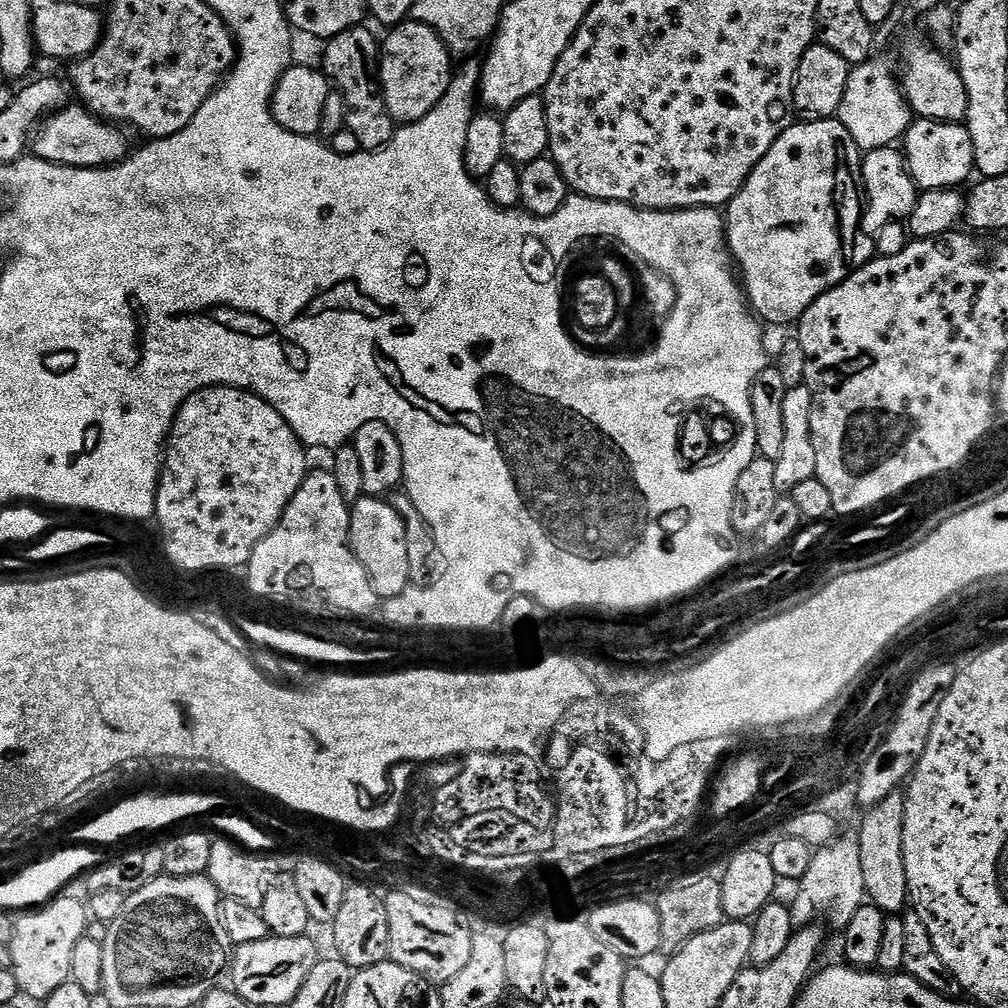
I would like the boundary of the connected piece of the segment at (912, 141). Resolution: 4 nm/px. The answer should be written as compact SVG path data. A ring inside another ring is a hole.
M913 119L904 135L902 151L917 189L925 192L943 188L956 190L961 187L959 184L967 185L973 179L971 176L974 176L976 167L974 142L963 123L947 124L944 120Z

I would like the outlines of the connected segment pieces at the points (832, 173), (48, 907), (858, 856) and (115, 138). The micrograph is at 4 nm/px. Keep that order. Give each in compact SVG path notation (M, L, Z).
M840 119L796 122L770 146L766 158L758 162L736 197L728 201L726 247L742 273L750 306L761 321L769 320L772 324L799 321L818 297L877 255L877 241L867 236L862 227L861 163L860 148Z
M60 894L47 904L28 910L16 924L12 932L12 940L8 944L10 957L13 959L12 973L21 993L32 1000L43 1002L47 1000L58 986L72 979L70 961L74 959L74 946L85 939L85 932L90 921L90 908L76 896Z
M841 835L834 843L812 853L810 870L795 885L796 897L790 900L792 922L796 926L807 926L819 921L819 916L829 916L837 929L843 930L854 918L854 910L866 902L864 883L862 882L862 850L855 835Z
M69 103L68 107L45 115L30 140L31 151L40 160L75 168L102 168L119 164L130 155L129 133L119 124L101 120L79 103Z

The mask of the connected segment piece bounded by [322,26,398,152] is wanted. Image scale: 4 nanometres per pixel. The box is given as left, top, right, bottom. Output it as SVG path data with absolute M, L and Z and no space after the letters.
M368 26L351 28L332 37L323 45L324 65L322 71L334 85L335 91L342 93L348 107L346 127L358 137L361 149L365 152L379 152L392 141L398 127L386 110L384 91L380 88L380 49L381 41L376 40Z

